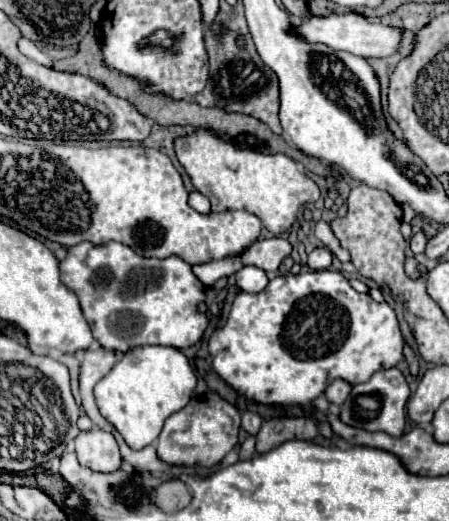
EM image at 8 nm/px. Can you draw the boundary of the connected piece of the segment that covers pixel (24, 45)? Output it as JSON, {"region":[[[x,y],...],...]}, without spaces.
{"region":[[[21,39],[21,41],[17,43],[17,47],[19,47],[19,51],[21,51],[25,57],[29,57],[29,59],[41,63],[41,65],[53,65],[53,59],[47,57],[45,53],[41,53],[39,47],[37,47],[33,41],[29,41],[29,39]]]}

